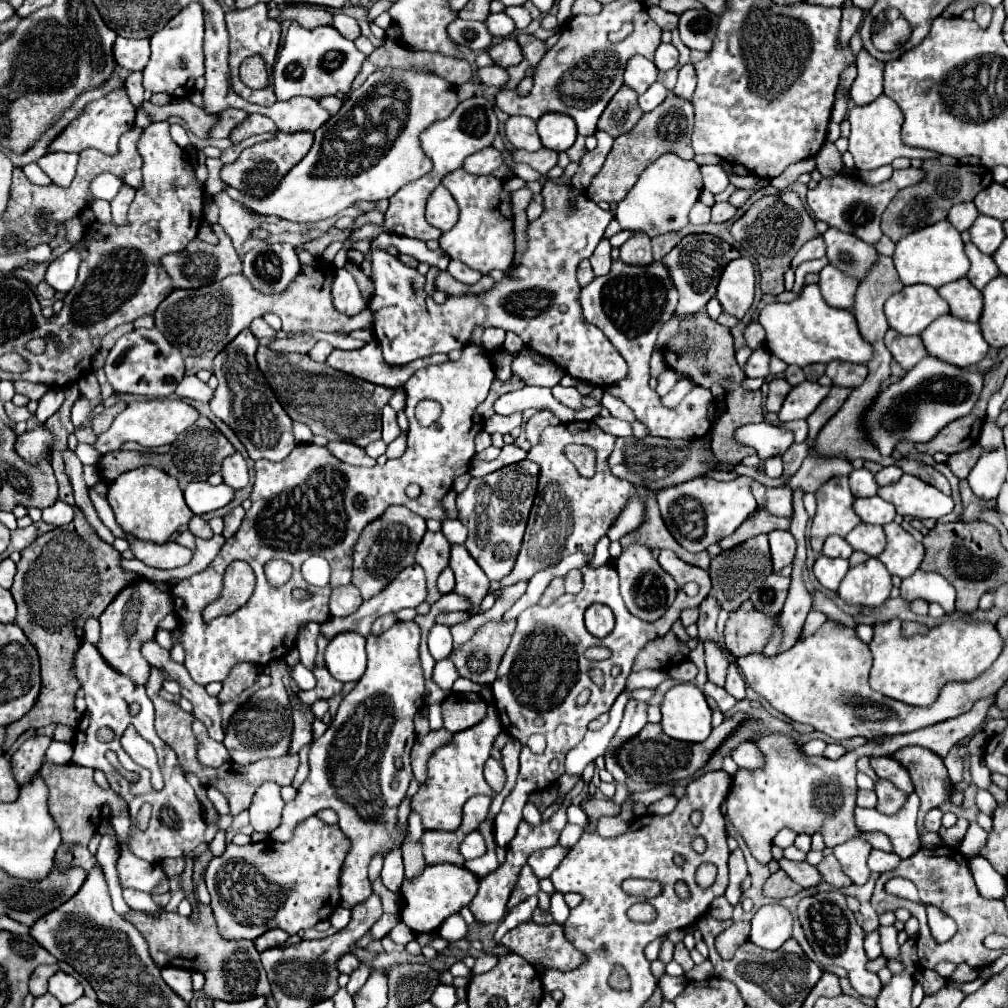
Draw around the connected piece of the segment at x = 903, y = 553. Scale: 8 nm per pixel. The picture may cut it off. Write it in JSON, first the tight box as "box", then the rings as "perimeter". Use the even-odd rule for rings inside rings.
{"box":[879,522,923,578],"perimeter":[[[897,522],[883,526],[887,534],[887,546],[879,554],[879,560],[887,570],[899,578],[909,578],[923,560],[923,544],[917,542],[909,532],[905,532]]]}

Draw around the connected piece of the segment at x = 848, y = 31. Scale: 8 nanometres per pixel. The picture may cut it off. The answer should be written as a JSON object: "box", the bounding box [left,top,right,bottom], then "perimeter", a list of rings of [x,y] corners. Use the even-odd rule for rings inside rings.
{"box":[841,2,863,42],"perimeter":[[[853,2],[843,6],[843,20],[841,20],[841,42],[849,42],[849,38],[857,32],[863,20],[863,10],[857,8]]]}

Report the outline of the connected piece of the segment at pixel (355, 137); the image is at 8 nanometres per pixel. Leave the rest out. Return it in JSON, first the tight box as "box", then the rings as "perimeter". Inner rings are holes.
{"box":[231,70,459,222],"perimeter":[[[379,70],[371,74],[359,90],[351,94],[351,98],[327,124],[315,130],[315,142],[307,156],[285,174],[285,178],[273,192],[269,192],[263,198],[255,198],[233,188],[231,196],[255,214],[277,216],[281,220],[291,222],[317,222],[323,218],[337,216],[341,210],[353,206],[355,200],[377,202],[383,198],[391,198],[401,186],[421,178],[433,168],[431,160],[419,146],[419,134],[433,122],[447,118],[457,108],[457,104],[459,102],[455,86],[431,72]],[[385,86],[389,86],[389,110],[385,110]]]}

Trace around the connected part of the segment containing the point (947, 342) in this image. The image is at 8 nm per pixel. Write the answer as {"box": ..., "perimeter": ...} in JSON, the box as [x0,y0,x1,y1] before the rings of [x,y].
{"box":[921,316,989,368],"perimeter":[[[941,316],[923,330],[921,340],[929,356],[935,356],[957,368],[967,368],[981,362],[989,350],[979,324]]]}

